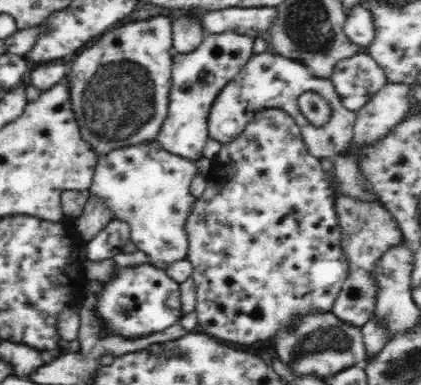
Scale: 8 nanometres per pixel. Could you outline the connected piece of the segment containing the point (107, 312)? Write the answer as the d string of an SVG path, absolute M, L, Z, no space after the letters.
M146 263L139 267L129 267L129 269L117 269L119 275L113 281L105 281L105 289L101 289L99 297L97 297L97 311L100 321L106 325L106 331L117 336L127 336L128 339L139 339L153 335L153 333L161 333L163 329L176 325L181 318L181 300L180 300L180 284L173 281L168 276L165 269L157 269L156 266Z

